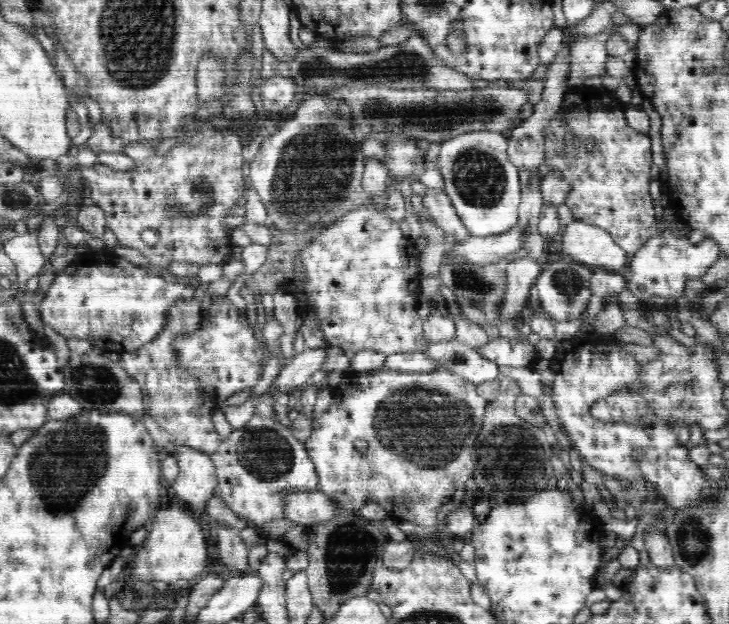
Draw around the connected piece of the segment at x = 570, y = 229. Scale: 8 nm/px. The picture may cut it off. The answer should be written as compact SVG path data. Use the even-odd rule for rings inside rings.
M574 219L561 234L564 255L592 270L602 268L622 274L630 255L614 242L610 233L599 226Z

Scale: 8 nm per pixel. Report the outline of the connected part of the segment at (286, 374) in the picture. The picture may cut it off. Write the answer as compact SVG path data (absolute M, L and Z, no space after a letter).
M304 348L291 361L286 362L284 368L273 380L275 392L290 395L295 388L302 388L310 381L312 374L322 369L326 360L326 348Z

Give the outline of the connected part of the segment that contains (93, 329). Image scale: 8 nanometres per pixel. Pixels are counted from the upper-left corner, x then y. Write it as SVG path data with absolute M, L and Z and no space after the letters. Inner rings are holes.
M90 249L85 254L76 255L74 260L72 260L72 262L70 262L65 268L65 271L55 276L50 288L48 288L48 291L38 304L38 308L44 324L51 326L56 332L58 332L58 334L64 336L66 340L68 338L80 338L90 341L94 347L96 346L96 348L100 348L104 352L117 352L119 354L132 353L135 352L136 349L142 348L144 345L148 344L150 341L154 341L155 338L158 337L158 334L166 328L170 310L174 308L178 302L187 302L188 299L194 297L194 288L195 287L190 284L190 282L186 284L186 282L166 281L160 274L156 275L154 273L150 273L150 271L146 270L142 266L134 266L134 264L130 264L130 262L127 262L110 252L109 249Z

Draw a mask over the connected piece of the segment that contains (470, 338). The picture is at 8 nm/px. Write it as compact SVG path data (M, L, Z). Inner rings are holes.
M441 284L439 289L444 296L446 306L445 312L456 324L455 340L458 340L471 347L484 346L488 342L488 335L478 324L471 323L462 313L457 302L457 296L450 290L448 286ZM449 304L449 305L448 305Z

